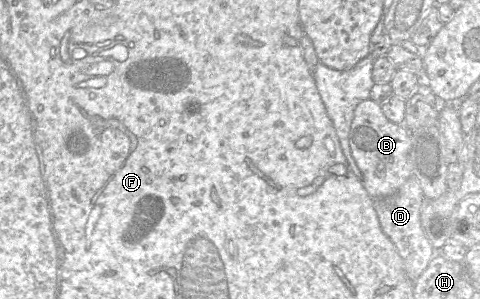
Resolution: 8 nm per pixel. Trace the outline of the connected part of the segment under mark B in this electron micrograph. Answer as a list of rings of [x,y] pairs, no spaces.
[[[372,99],[359,103],[349,134],[352,156],[362,173],[362,183],[372,199],[381,199],[395,194],[412,176],[410,161],[411,140],[403,124],[390,121],[381,106]]]

